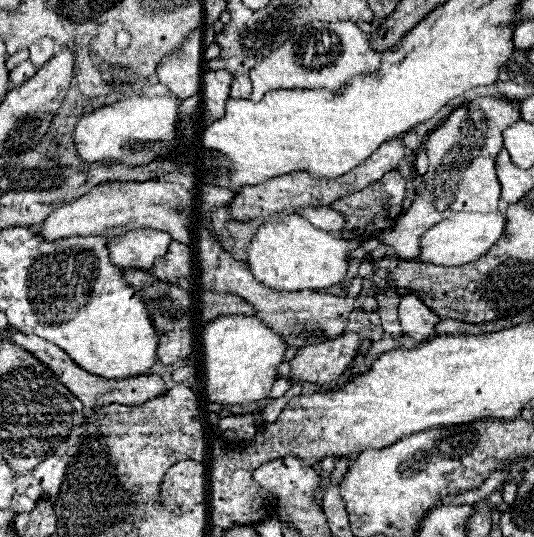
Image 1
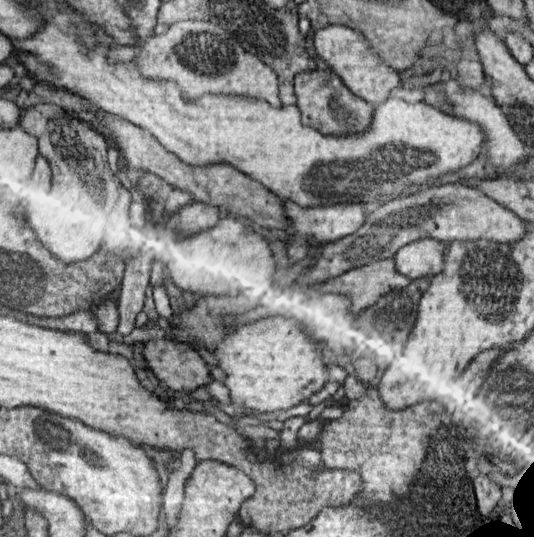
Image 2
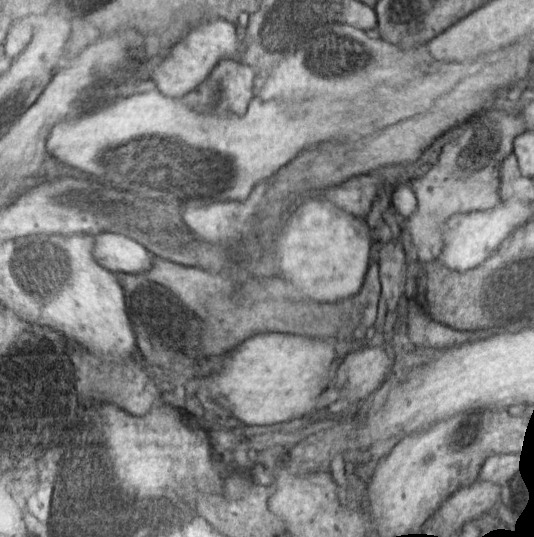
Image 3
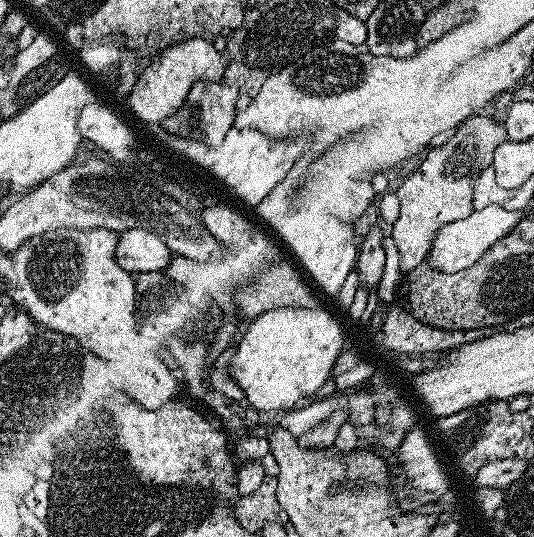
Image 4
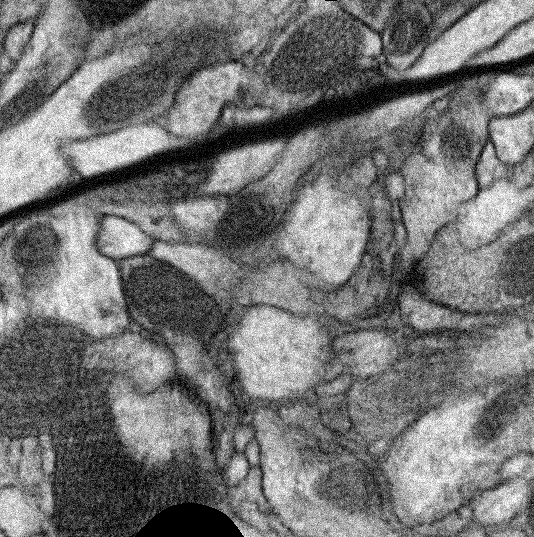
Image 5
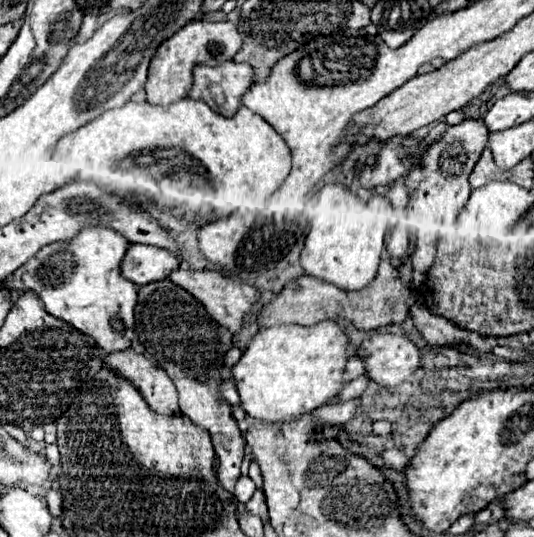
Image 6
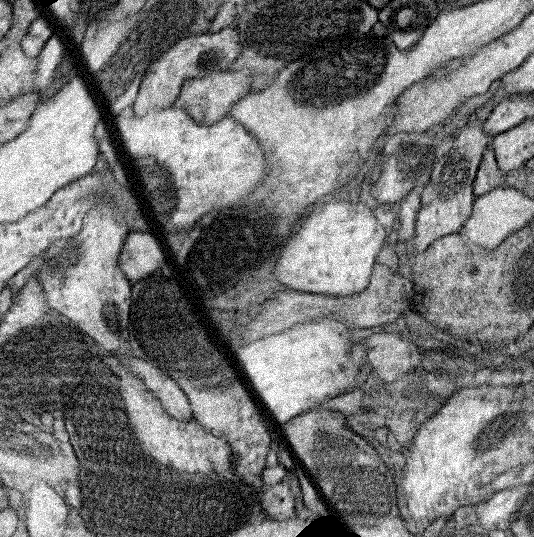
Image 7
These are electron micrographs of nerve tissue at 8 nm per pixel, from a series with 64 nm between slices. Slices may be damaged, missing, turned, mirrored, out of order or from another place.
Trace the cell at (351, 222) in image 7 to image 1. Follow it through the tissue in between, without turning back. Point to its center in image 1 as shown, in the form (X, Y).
(293, 255)

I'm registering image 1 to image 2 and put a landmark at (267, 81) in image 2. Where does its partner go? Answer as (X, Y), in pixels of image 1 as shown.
(261, 79)

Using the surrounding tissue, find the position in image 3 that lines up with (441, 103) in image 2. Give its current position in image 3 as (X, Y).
(96, 100)

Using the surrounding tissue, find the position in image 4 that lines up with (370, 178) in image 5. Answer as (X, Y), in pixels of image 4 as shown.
(368, 198)

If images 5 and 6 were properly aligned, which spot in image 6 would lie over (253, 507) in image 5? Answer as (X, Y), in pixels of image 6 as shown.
(258, 525)

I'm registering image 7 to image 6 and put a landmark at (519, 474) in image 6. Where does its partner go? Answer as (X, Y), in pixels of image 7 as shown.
(481, 487)

